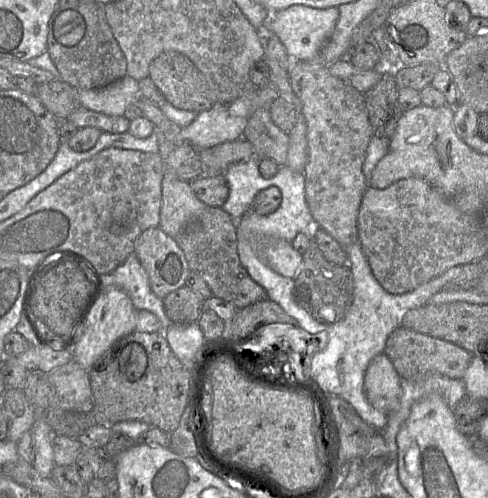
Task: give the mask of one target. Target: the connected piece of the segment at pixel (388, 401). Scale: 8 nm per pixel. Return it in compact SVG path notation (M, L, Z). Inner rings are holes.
M384 353L375 356L366 370L364 394L370 404L384 414L400 407L401 377Z

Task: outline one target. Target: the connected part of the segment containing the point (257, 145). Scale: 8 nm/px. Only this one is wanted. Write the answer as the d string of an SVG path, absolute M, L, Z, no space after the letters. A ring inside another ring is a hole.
M260 108L250 116L243 137L252 144L258 160L269 158L279 166L287 164L290 136L275 125L268 108Z

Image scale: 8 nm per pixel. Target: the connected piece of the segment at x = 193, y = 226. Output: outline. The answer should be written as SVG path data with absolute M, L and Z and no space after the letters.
M206 207L174 239L182 249L190 270L205 281L214 297L232 303L237 309L268 298L265 289L242 266L237 251L237 222L222 208Z

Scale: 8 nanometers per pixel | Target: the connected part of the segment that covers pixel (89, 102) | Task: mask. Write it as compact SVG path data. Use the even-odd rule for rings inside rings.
M126 76L101 89L77 89L82 107L111 116L123 116L125 109L139 99L139 84Z

